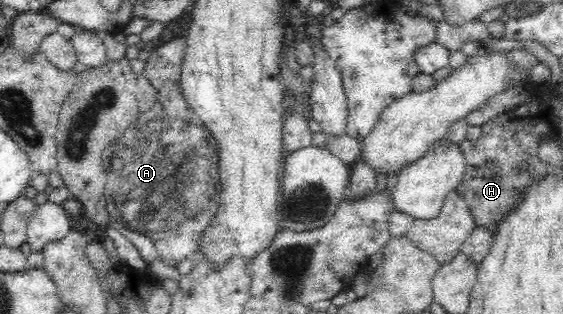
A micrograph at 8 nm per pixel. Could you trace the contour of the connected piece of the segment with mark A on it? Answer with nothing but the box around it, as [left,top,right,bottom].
[103,38,220,268]

